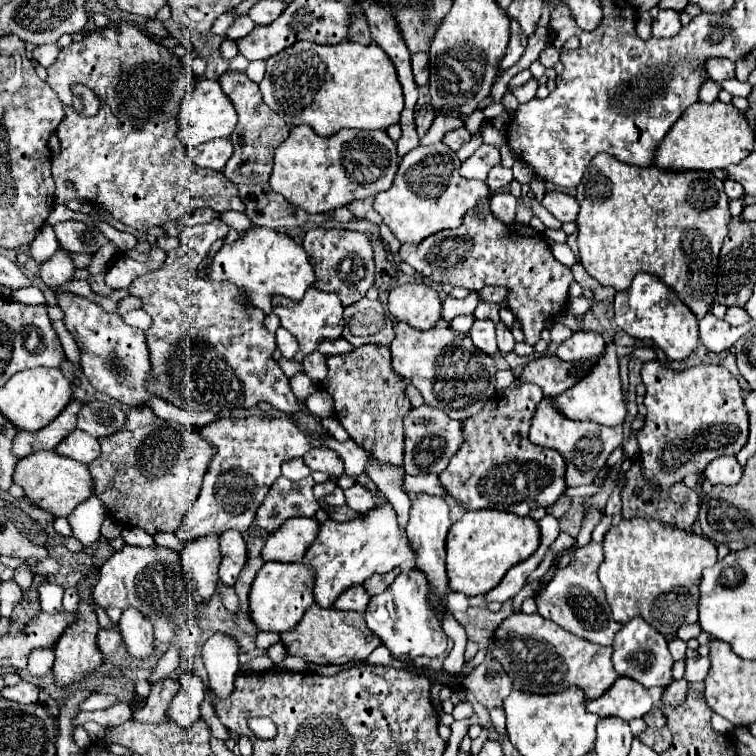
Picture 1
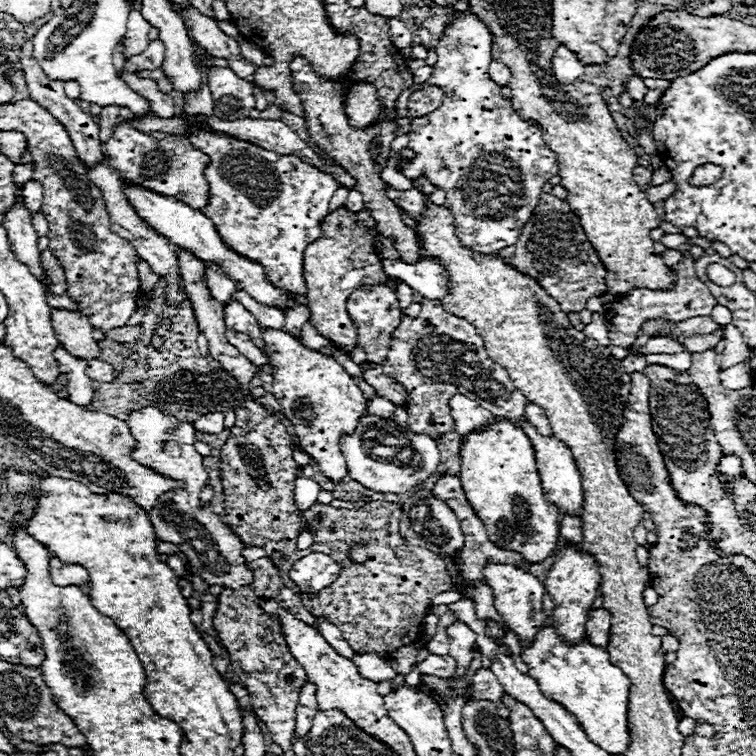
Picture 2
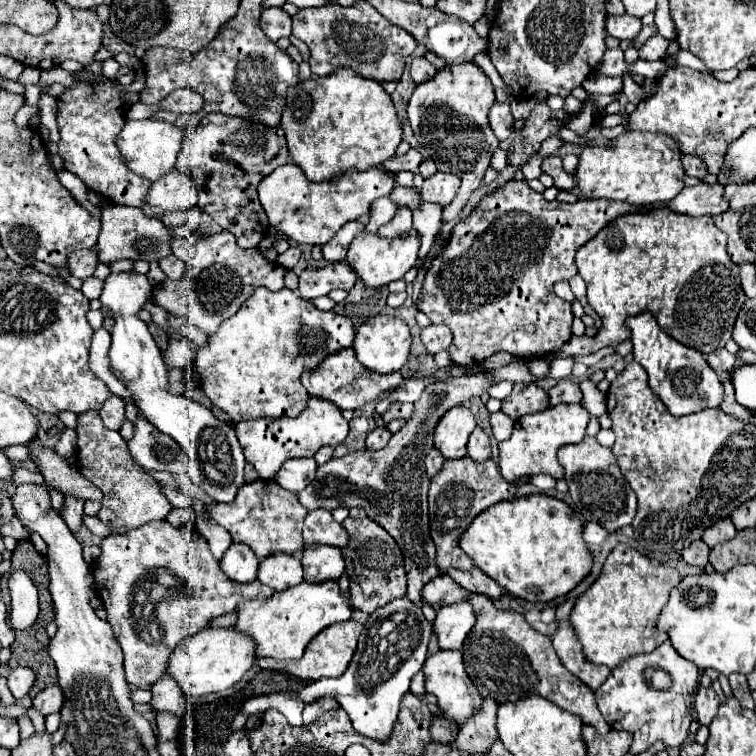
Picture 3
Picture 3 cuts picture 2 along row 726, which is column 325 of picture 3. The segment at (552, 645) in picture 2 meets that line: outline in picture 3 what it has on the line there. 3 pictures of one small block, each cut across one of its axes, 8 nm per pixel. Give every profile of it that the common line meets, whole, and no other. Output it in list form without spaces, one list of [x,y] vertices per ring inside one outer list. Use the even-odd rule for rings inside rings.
[[[298,584],[284,592],[274,592],[268,600],[250,600],[242,602],[236,608],[238,620],[232,626],[234,630],[250,636],[256,642],[256,658],[268,656],[276,660],[298,660],[304,654],[308,642],[322,632],[324,628],[346,622],[352,616],[352,606],[346,604],[340,596],[338,584]]]

